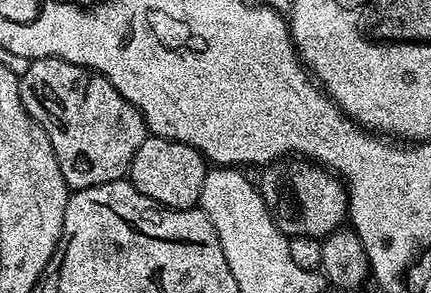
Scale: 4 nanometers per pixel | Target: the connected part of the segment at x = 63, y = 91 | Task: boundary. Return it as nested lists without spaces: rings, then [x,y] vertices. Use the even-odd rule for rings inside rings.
[[[48,56],[30,63],[27,74],[19,77],[23,106],[43,130],[47,130],[47,138],[51,138],[51,146],[55,150],[55,158],[59,162],[59,170],[63,170],[63,178],[70,189],[90,188],[103,182],[115,182],[128,177],[131,158],[135,158],[135,150],[143,146],[147,129],[141,111],[131,106],[111,86],[106,76],[92,72],[89,68],[75,66],[66,60]]]

